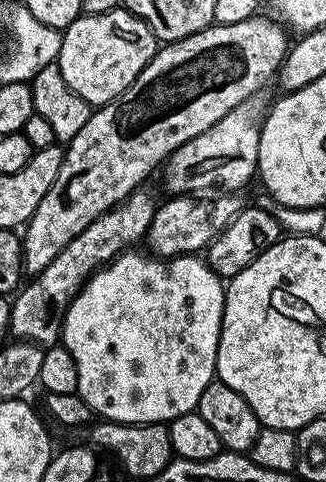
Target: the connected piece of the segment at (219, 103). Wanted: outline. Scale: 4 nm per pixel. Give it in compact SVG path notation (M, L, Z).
M254 16L243 20L241 23L218 25L212 24L197 32L196 34L185 36L176 42L168 42L160 45L154 56L149 60L147 67L137 76L137 80L133 80L133 84L129 84L129 88L125 88L125 92L121 92L119 98L115 98L105 105L92 109L91 115L85 121L85 126L66 143L63 159L61 160L61 172L57 172L57 180L53 180L53 188L49 188L49 192L45 192L45 200L41 200L41 204L37 204L37 212L33 212L33 216L26 222L21 230L21 241L23 243L23 269L28 275L34 276L40 274L45 268L49 268L49 264L53 264L53 260L61 252L61 248L65 248L65 244L69 244L78 234L85 232L85 228L89 228L89 224L93 224L93 220L97 220L97 216L101 216L105 212L109 212L119 203L124 202L133 191L140 189L144 185L143 182L151 173L158 171L160 167L166 163L177 148L181 148L181 144L185 144L189 140L193 140L197 136L201 136L201 132L205 132L213 124L217 124L217 120L221 120L233 108L237 108L237 104L241 104L241 100L245 100L249 95L257 93L268 85L267 81L274 79L278 75L279 67L283 65L284 57L289 49L288 31L280 26L278 22L270 17Z

